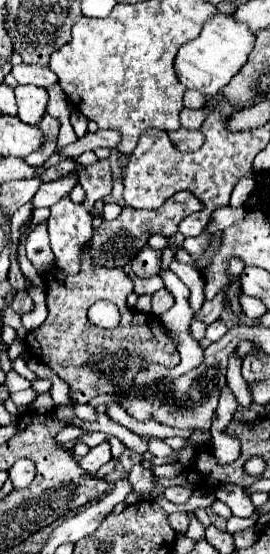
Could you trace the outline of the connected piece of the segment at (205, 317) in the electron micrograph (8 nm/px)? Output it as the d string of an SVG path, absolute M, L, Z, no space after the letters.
M223 288L219 292L219 296L215 296L215 300L205 300L205 304L203 304L203 308L201 308L197 318L203 320L205 324L211 324L211 322L215 322L219 318L219 314L225 308L225 304L227 304L227 288Z

